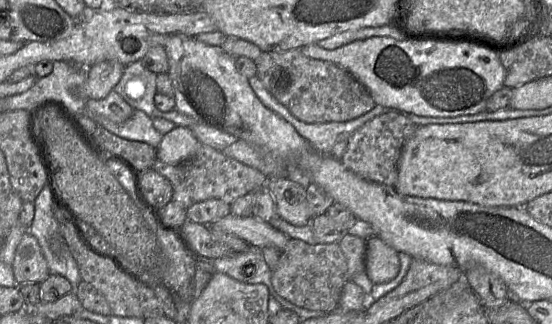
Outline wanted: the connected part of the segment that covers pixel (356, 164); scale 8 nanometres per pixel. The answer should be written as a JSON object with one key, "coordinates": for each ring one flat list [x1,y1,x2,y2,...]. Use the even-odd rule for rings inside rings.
{"coordinates":[[396,111,378,115,352,133,347,140,337,142,331,156,338,159,348,170,359,177,396,190,398,163,407,141,413,136,418,125,403,113]]}

